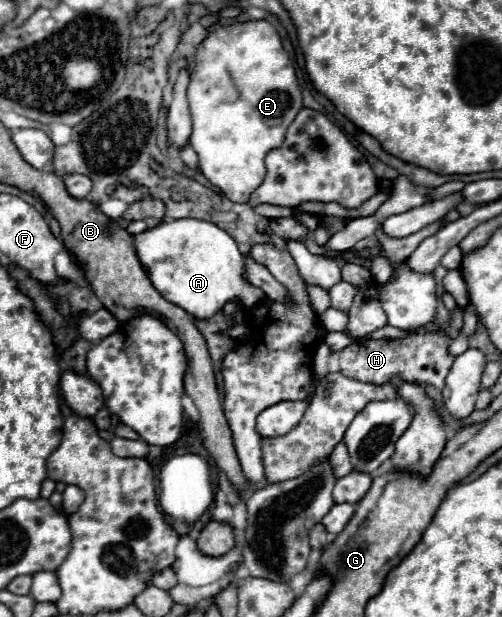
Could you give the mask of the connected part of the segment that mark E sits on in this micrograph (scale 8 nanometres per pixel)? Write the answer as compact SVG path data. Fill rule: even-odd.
M266 20L236 22L210 30L194 54L188 102L192 114L192 134L188 142L198 154L202 174L232 202L248 202L250 194L266 176L264 156L282 146L292 118L296 118L302 110L302 94L296 82L296 72L282 46L278 30Z

